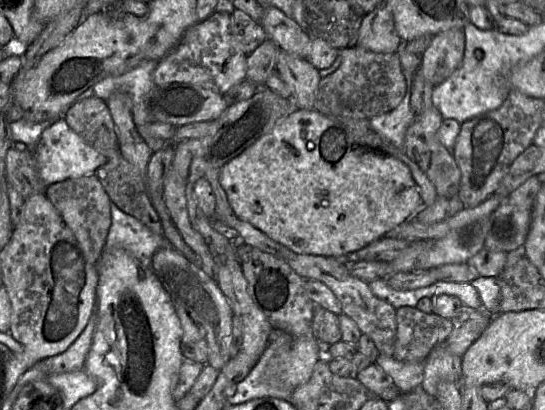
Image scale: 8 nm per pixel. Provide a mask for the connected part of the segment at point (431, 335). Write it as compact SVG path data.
M400 307L396 312L397 330L394 357L404 362L423 362L434 347L445 342L455 327L452 320L434 313L425 313L415 307Z

